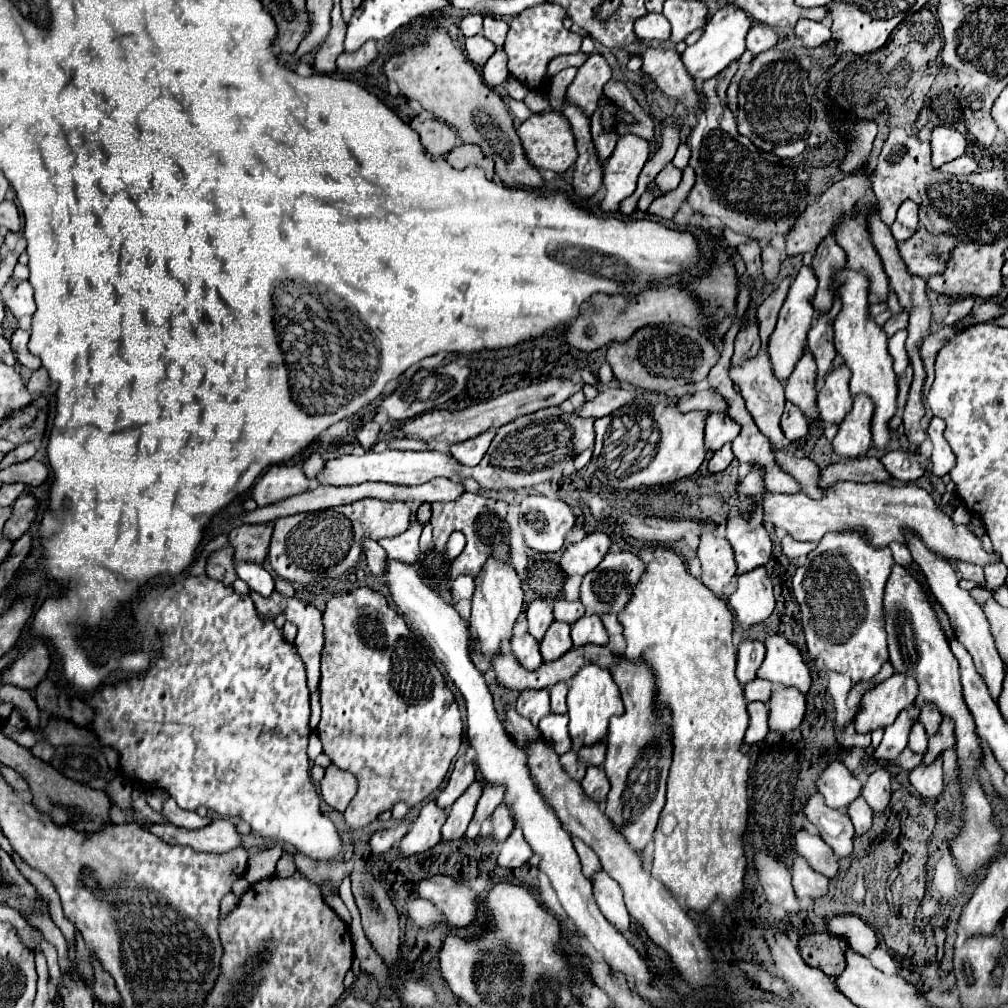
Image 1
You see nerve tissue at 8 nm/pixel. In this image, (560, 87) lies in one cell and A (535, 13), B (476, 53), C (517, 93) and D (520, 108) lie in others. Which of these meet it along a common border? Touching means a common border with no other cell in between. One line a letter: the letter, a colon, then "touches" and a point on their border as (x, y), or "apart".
A: touches (547, 84)
B: apart
C: apart
D: apart

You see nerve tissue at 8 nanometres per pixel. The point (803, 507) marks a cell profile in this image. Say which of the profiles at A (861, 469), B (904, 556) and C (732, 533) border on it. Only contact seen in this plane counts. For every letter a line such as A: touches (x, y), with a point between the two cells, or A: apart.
A: touches (855, 481)
B: touches (896, 540)
C: touches (761, 515)

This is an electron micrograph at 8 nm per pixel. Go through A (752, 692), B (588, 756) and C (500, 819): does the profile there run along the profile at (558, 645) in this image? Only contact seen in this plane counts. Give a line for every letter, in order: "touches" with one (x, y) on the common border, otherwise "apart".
A: apart
B: apart
C: apart

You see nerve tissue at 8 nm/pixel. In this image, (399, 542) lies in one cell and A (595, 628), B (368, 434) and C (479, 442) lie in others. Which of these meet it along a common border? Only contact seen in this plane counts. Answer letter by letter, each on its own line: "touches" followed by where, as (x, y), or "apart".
A: apart
B: apart
C: apart

